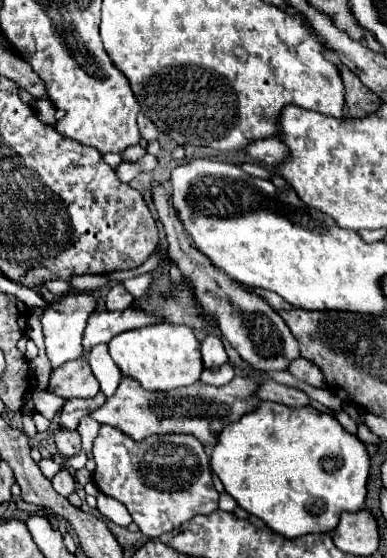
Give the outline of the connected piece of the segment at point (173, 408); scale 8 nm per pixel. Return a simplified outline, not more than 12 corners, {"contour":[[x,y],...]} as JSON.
{"contour":[[123,378],[89,416],[133,440],[183,432],[217,444],[257,382],[151,394]]}

